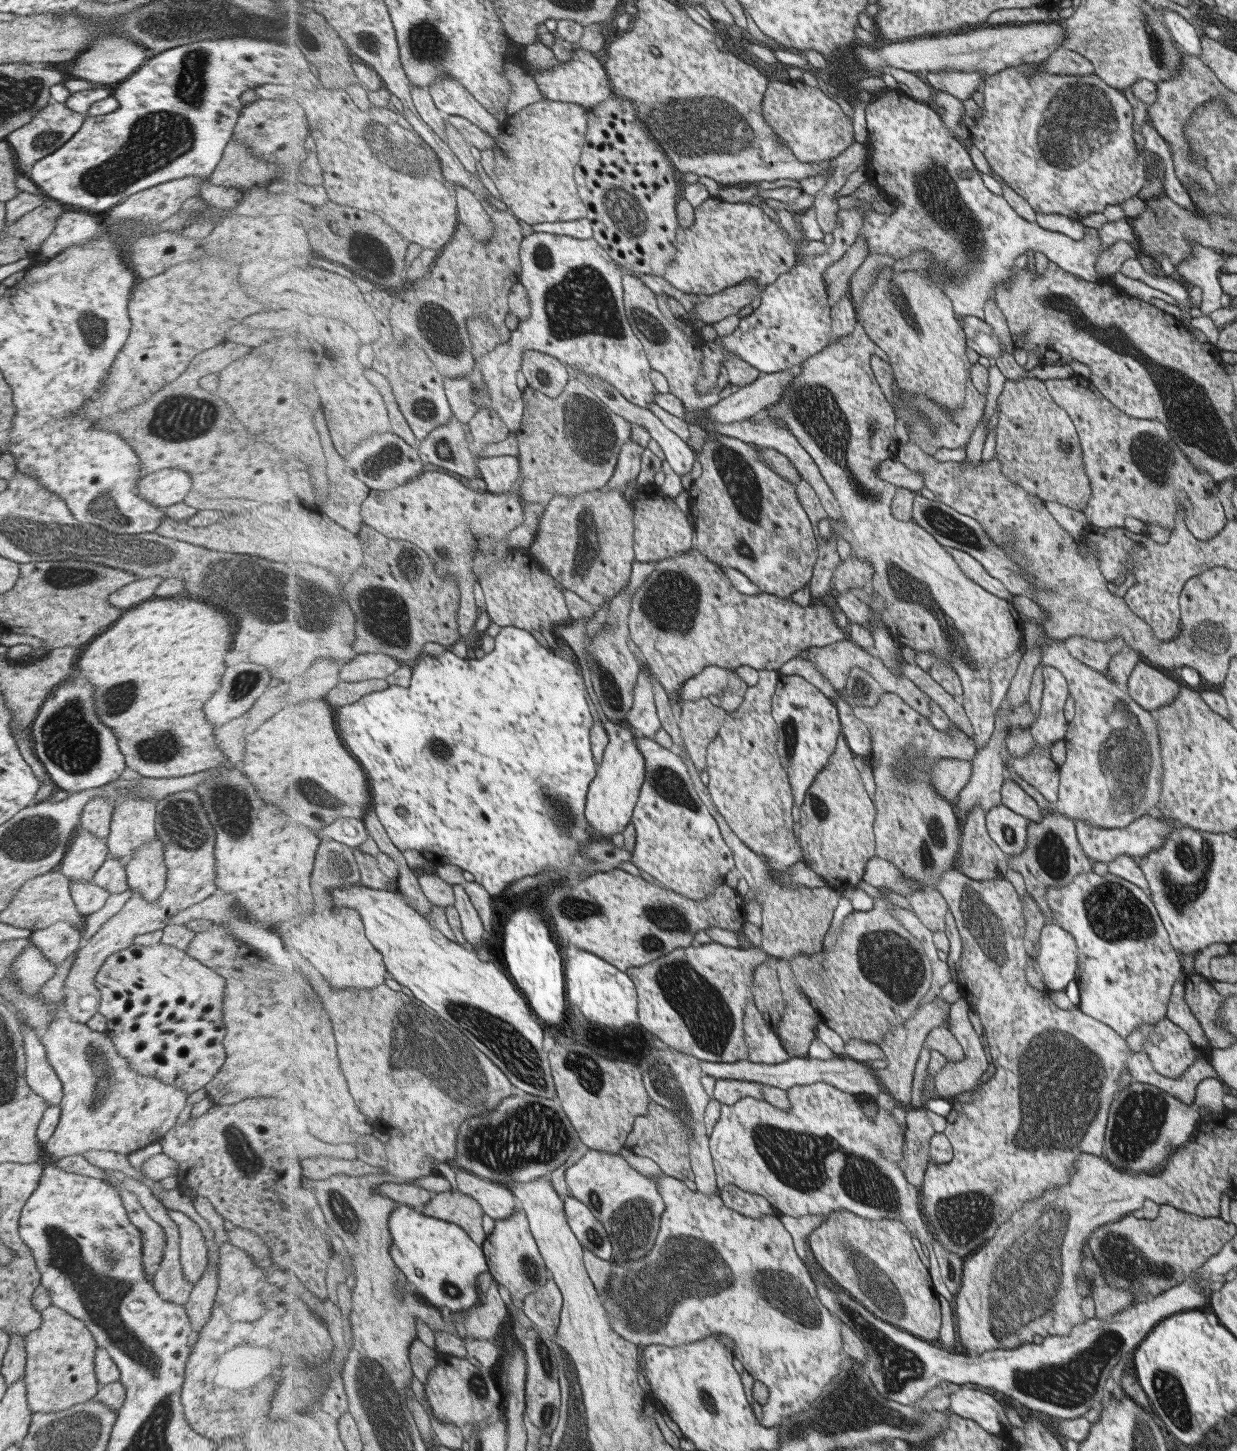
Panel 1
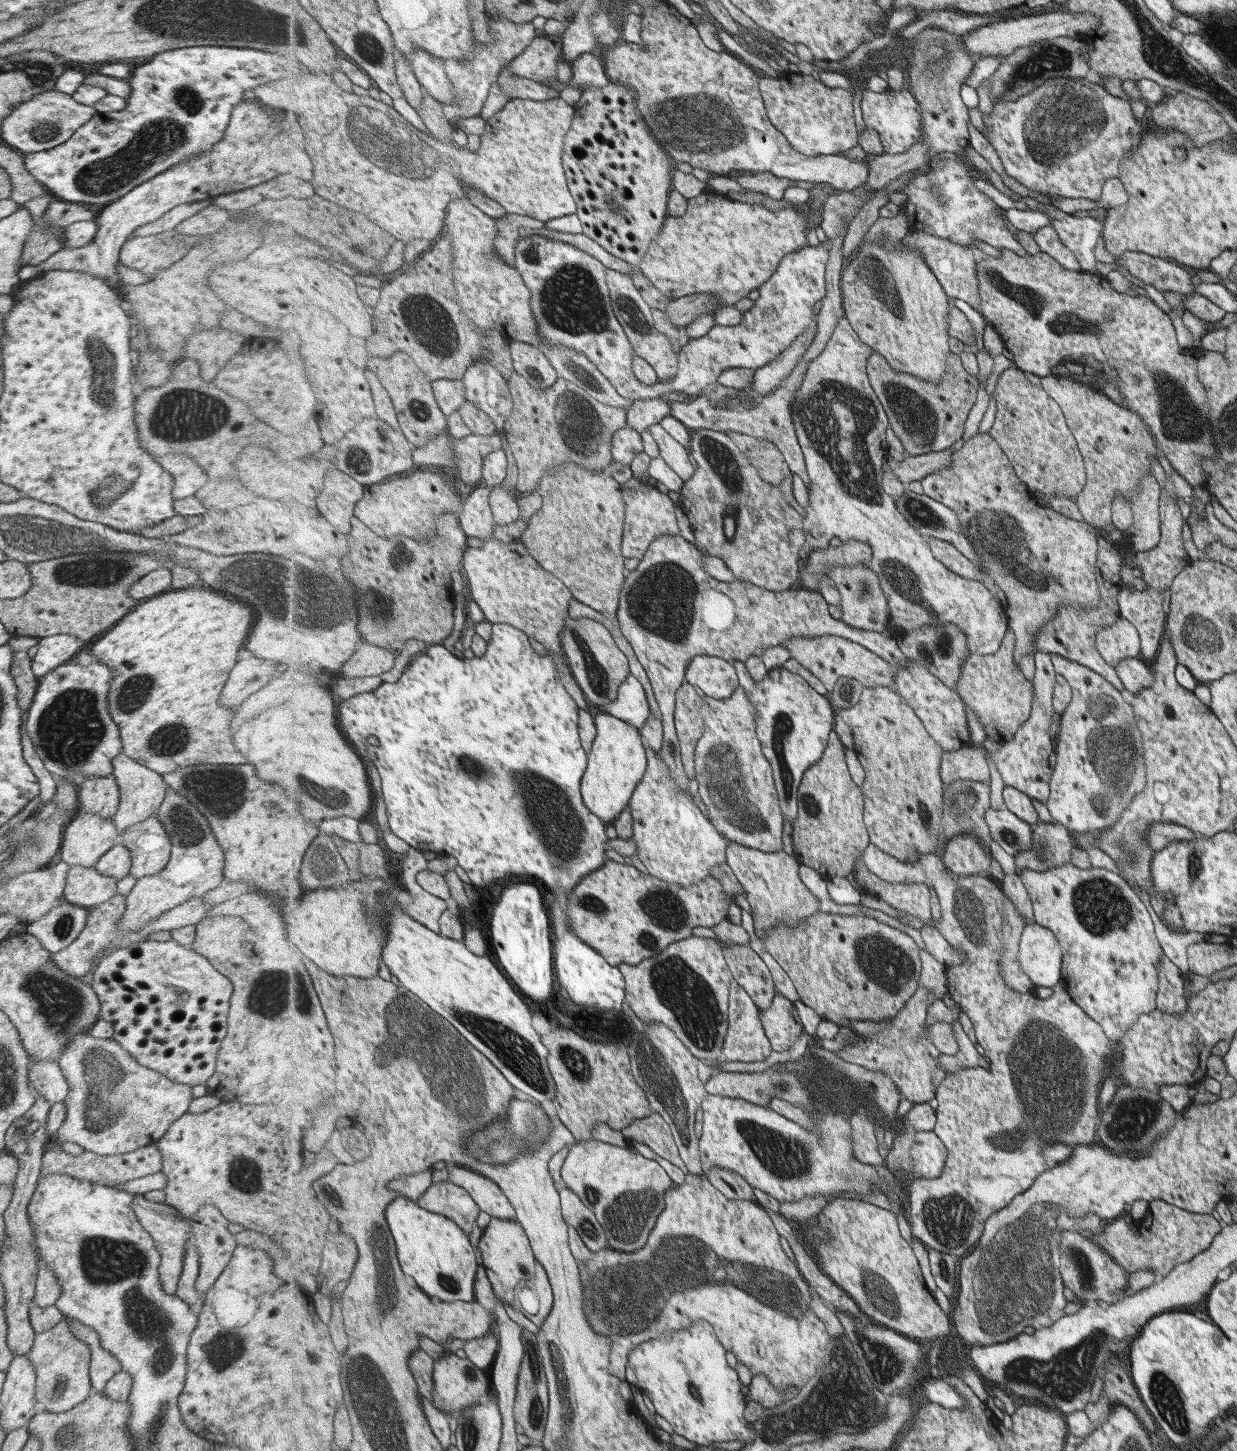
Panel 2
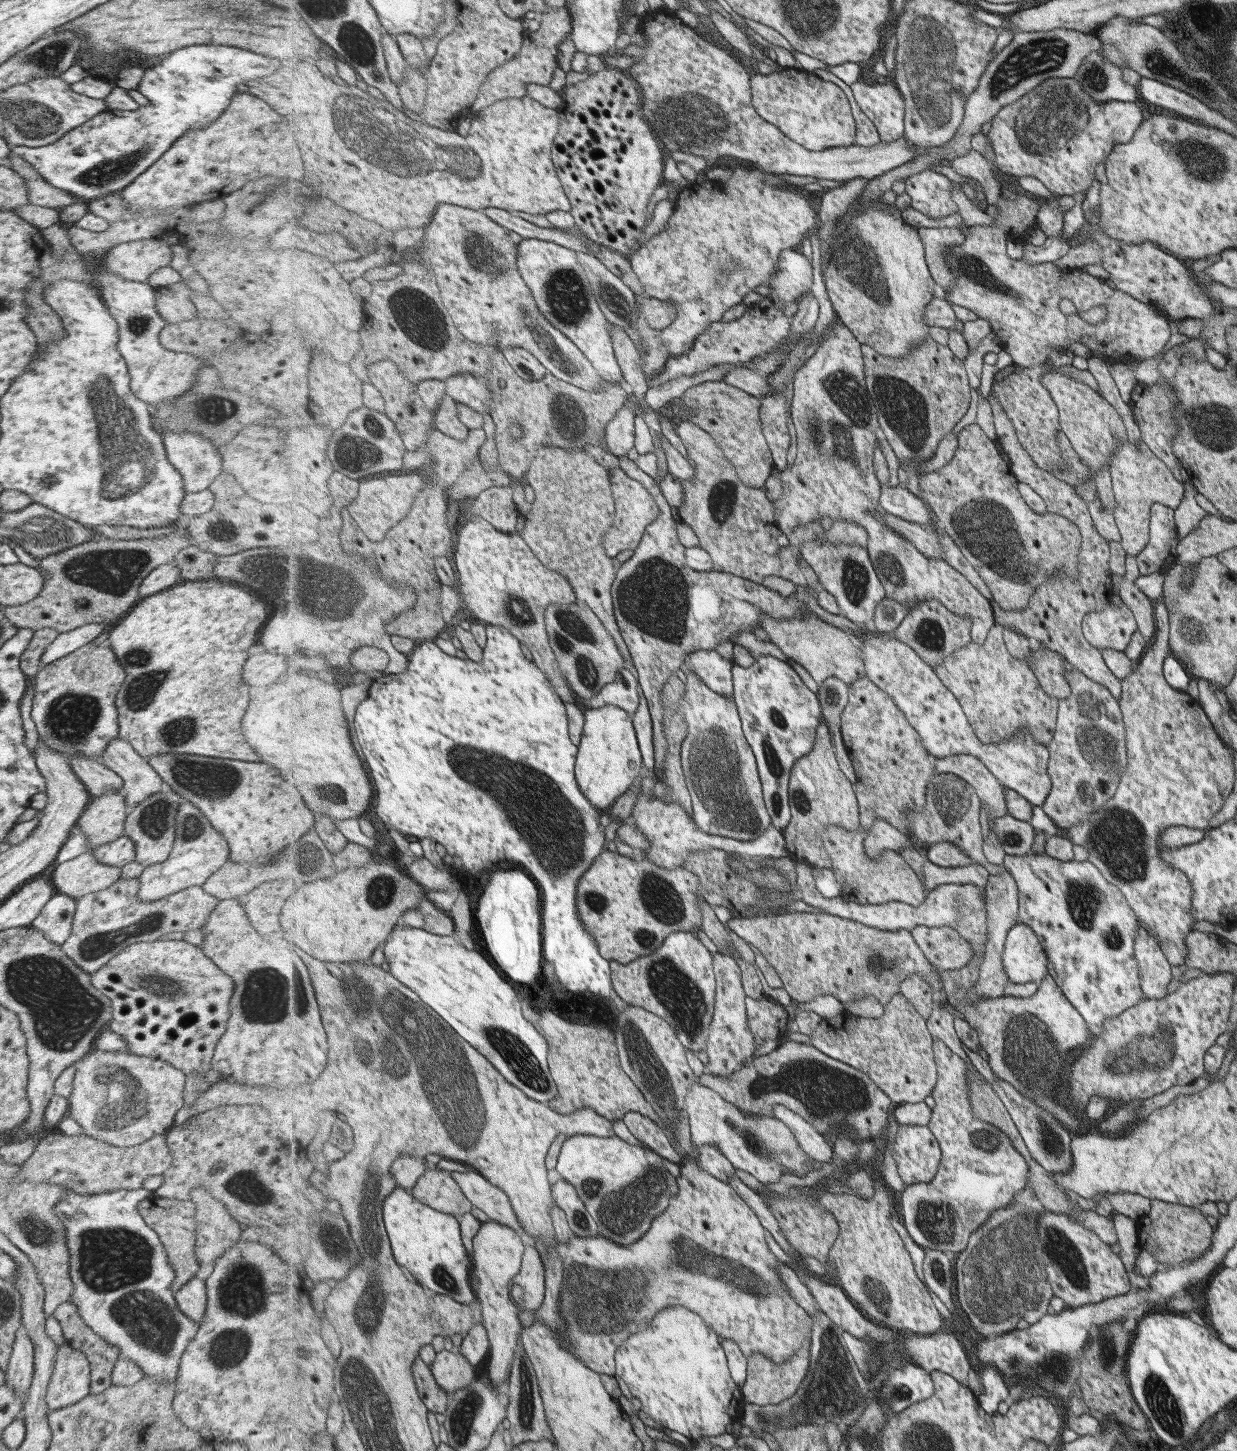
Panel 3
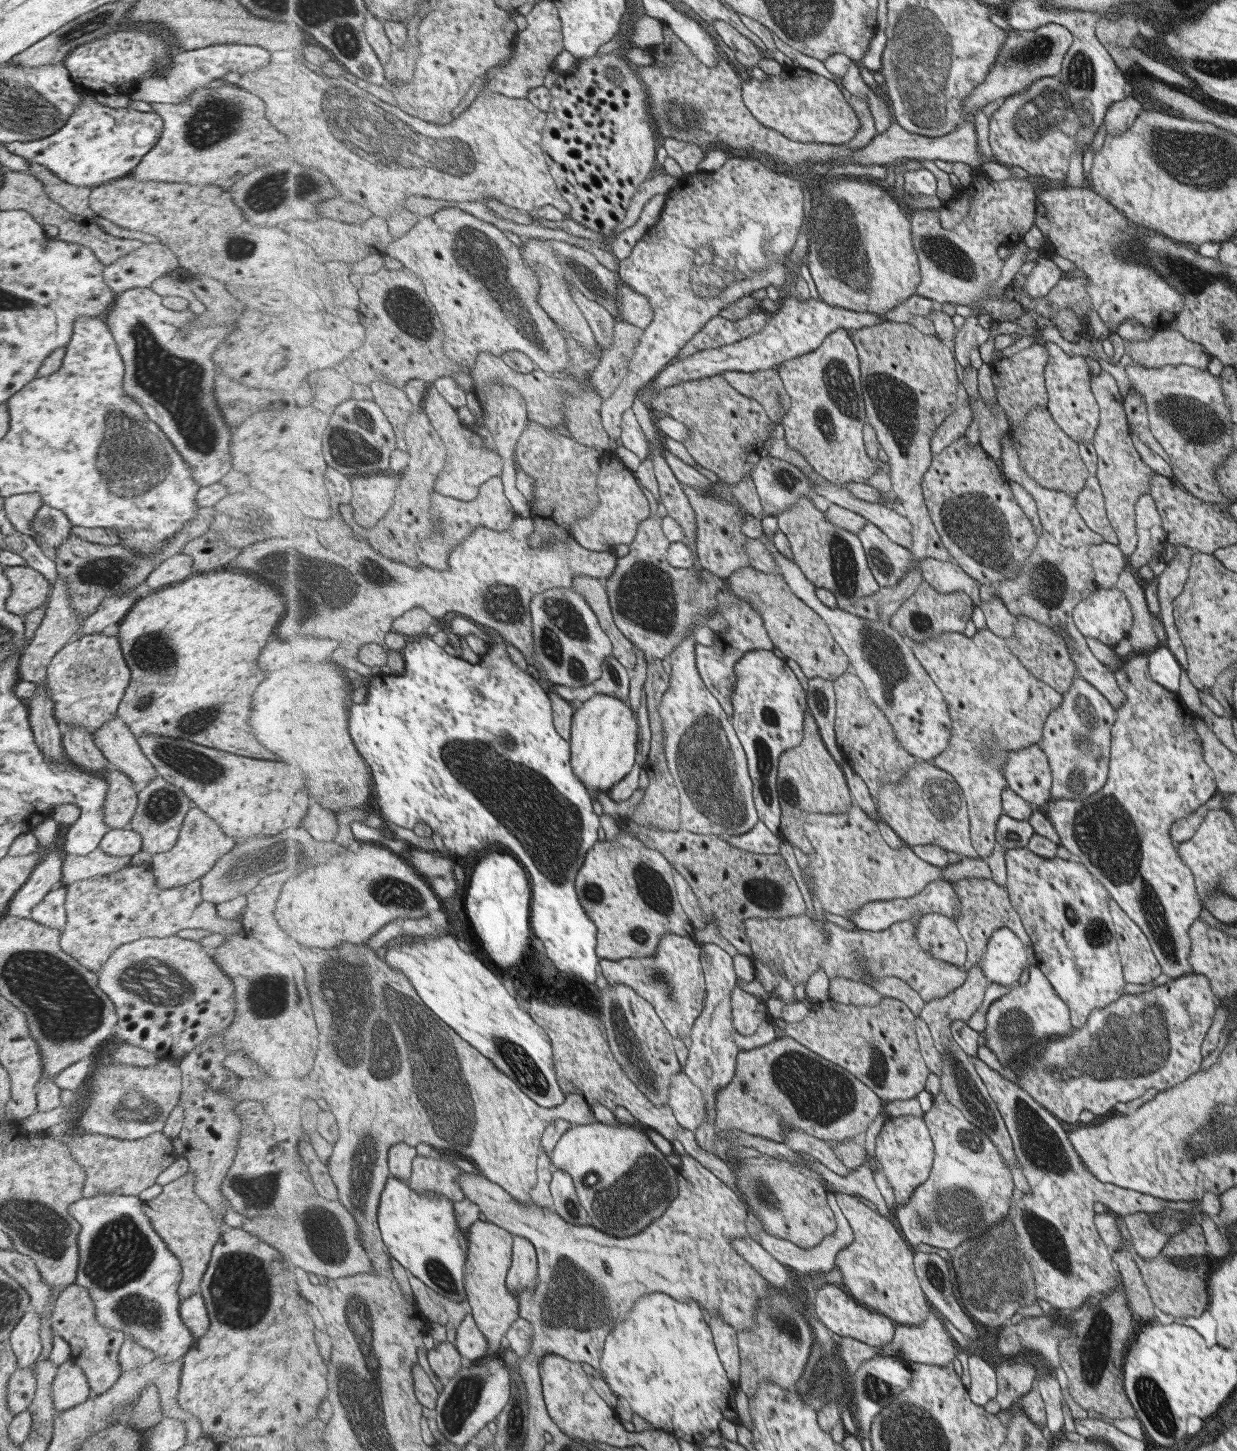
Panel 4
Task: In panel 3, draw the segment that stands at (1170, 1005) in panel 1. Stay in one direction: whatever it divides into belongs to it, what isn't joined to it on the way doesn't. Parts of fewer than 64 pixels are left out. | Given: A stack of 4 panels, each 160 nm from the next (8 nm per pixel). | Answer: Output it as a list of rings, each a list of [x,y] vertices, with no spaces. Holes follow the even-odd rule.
[[[1142,926],[1134,937],[1134,959],[1138,961],[1144,998],[1157,1000],[1167,997],[1171,965],[1164,957],[1158,942]]]

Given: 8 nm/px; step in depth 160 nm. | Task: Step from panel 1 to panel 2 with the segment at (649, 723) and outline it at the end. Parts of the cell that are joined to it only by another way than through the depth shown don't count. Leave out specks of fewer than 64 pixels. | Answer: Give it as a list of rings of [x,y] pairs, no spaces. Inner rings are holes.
[[[629,675],[627,680],[621,683],[615,702],[605,705],[603,709],[606,713],[627,721],[637,728],[645,727],[645,723],[651,717],[645,688],[632,675]]]

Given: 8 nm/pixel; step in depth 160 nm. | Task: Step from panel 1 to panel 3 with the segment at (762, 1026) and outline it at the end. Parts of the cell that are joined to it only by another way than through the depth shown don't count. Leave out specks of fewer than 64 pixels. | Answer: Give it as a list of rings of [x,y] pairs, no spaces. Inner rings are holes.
[[[721,952],[715,953],[715,974],[717,975],[717,997],[715,1014],[711,1023],[710,1037],[705,1050],[708,1063],[705,1073],[729,1076],[744,1066],[747,1058],[754,1059],[757,1039],[751,1030],[748,1019],[747,994],[741,984],[741,968],[734,958]]]

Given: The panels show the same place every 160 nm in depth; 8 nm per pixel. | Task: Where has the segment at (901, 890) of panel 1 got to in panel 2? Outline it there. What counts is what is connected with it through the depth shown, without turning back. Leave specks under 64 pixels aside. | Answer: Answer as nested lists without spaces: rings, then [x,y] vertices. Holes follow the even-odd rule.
[[[869,846],[866,853],[863,855],[863,861],[868,864],[869,867],[874,869],[874,873],[880,876],[887,882],[905,882],[907,884],[926,884],[934,888],[941,906],[941,918],[932,920],[932,922],[923,922],[920,918],[909,914],[908,912],[902,912],[902,916],[897,918],[902,924],[911,926],[912,928],[921,930],[925,924],[935,925],[942,933],[943,936],[951,943],[951,946],[962,952],[965,955],[963,962],[954,964],[948,968],[948,992],[951,994],[951,999],[955,1002],[960,1011],[963,1011],[973,1023],[974,1035],[976,1036],[975,1042],[979,1043],[984,1049],[984,1055],[989,1058],[990,1063],[987,1068],[981,1068],[981,1066],[975,1066],[975,1068],[962,1068],[955,1072],[946,1072],[945,1080],[937,1086],[937,1092],[935,1092],[935,1099],[939,1102],[939,1106],[935,1108],[935,1114],[937,1114],[937,1124],[935,1124],[935,1130],[931,1130],[941,1137],[941,1140],[946,1144],[948,1148],[948,1159],[944,1171],[941,1175],[935,1178],[914,1178],[913,1182],[909,1187],[909,1212],[908,1220],[911,1220],[911,1228],[913,1236],[920,1240],[926,1248],[934,1248],[944,1254],[951,1254],[953,1257],[965,1257],[975,1248],[975,1243],[978,1243],[979,1237],[981,1237],[981,1230],[983,1230],[983,1222],[985,1218],[989,1218],[991,1214],[995,1214],[997,1210],[1001,1210],[1003,1206],[1007,1206],[1011,1201],[1011,1198],[1018,1196],[1019,1194],[1026,1192],[1027,1188],[1034,1183],[1034,1180],[1045,1172],[1048,1167],[1048,1162],[1043,1156],[1043,1149],[1045,1140],[1067,1140],[1069,1145],[1075,1146],[1079,1144],[1099,1144],[1099,1138],[1097,1138],[1097,1124],[1101,1120],[1101,1114],[1103,1114],[1103,1108],[1099,1108],[1099,1088],[1103,1088],[1103,1080],[1107,1080],[1107,1076],[1111,1076],[1112,1065],[1115,1064],[1115,1060],[1112,1059],[1115,1056],[1115,1048],[1117,1043],[1108,1038],[1100,1024],[1097,1024],[1092,1018],[1089,1018],[1081,1008],[1076,1005],[1069,994],[1065,992],[1063,987],[1058,984],[1052,986],[1052,994],[1047,1000],[1039,1000],[1035,998],[1035,995],[1030,993],[1019,993],[1015,992],[1006,984],[1002,979],[998,960],[1001,957],[1001,947],[1003,935],[1003,920],[1000,908],[1002,908],[1002,902],[1004,896],[999,886],[999,882],[993,880],[989,875],[956,875],[952,873],[945,864],[939,854],[923,855],[919,861],[913,861],[913,863],[903,862],[897,858],[886,854],[879,848]]]

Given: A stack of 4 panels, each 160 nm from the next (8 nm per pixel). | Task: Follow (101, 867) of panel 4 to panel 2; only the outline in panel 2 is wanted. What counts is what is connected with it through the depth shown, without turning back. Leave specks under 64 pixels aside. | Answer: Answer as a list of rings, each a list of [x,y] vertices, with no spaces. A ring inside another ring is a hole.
[[[69,866],[62,898],[69,904],[87,910],[116,894],[115,883],[114,878],[97,874],[93,866]]]

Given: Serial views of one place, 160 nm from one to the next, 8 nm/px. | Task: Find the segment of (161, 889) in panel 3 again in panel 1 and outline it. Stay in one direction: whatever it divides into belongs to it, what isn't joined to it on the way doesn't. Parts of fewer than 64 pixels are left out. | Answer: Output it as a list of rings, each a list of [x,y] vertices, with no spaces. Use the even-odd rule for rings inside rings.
[[[182,791],[160,798],[156,802],[154,831],[163,845],[165,888],[155,902],[147,902],[138,892],[131,890],[132,895],[121,910],[104,922],[86,944],[76,950],[61,989],[64,993],[64,1015],[75,1022],[86,1023],[90,1016],[98,1012],[99,992],[95,988],[94,978],[111,953],[130,945],[137,935],[163,929],[172,914],[201,902],[217,890],[213,872],[215,834],[195,792]]]

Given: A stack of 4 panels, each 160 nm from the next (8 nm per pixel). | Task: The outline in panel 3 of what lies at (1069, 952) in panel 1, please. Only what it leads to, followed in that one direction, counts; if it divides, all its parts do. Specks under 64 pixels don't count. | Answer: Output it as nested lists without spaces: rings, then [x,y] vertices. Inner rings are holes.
[[[1019,922],[1007,931],[1002,963],[1008,979],[1015,984],[1037,984],[1049,971],[1042,941],[1029,926]]]

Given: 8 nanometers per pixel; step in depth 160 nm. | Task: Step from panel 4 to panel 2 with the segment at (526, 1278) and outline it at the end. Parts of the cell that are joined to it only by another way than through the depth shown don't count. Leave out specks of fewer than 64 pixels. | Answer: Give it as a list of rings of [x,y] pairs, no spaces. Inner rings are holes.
[[[538,1263],[535,1265],[534,1276],[521,1284],[523,1287],[533,1291],[539,1299],[539,1310],[535,1315],[529,1315],[528,1318],[539,1328],[545,1322],[545,1319],[551,1314],[554,1307],[554,1290],[550,1283],[550,1278],[545,1268]]]

